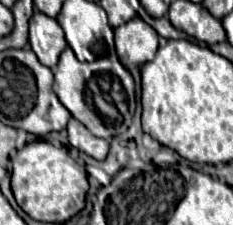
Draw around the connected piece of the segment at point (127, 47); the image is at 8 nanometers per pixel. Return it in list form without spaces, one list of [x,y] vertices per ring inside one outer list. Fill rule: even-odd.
[[[139,16],[114,29],[117,56],[123,66],[141,66],[153,60],[157,52],[157,32],[149,28]]]

